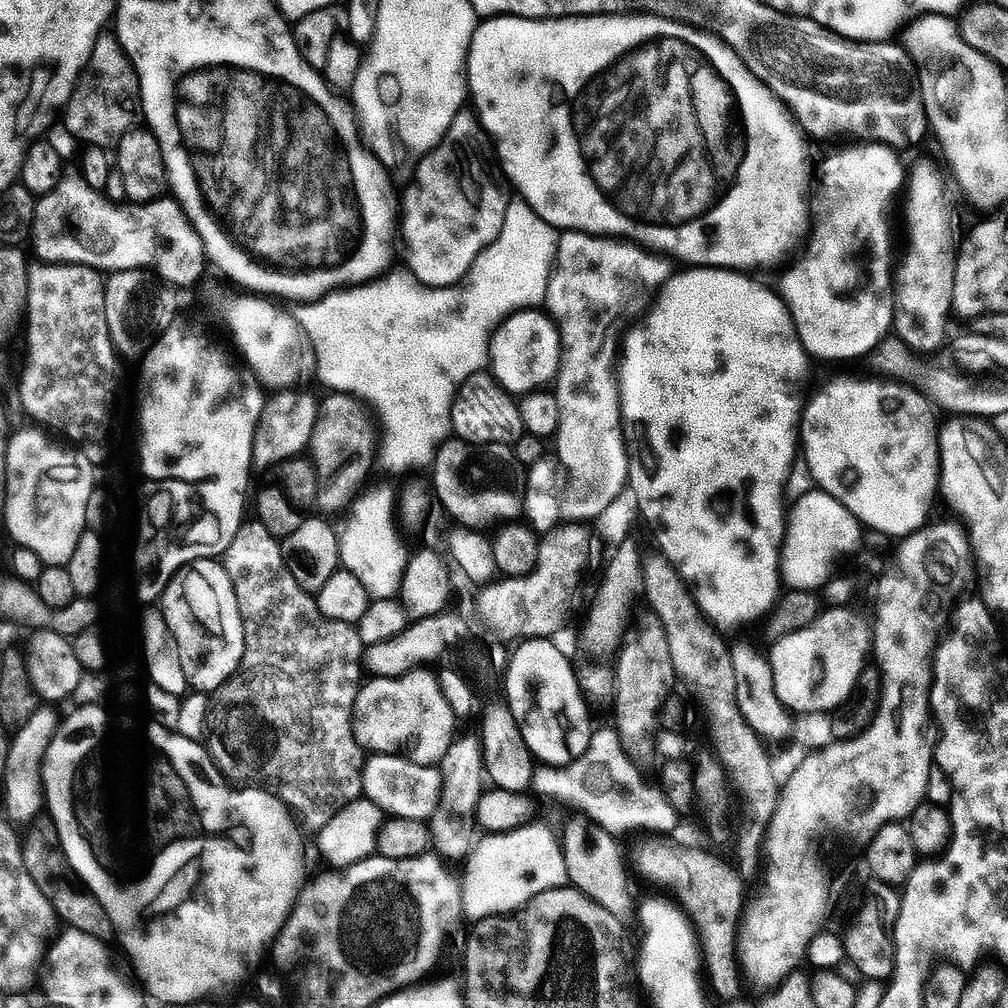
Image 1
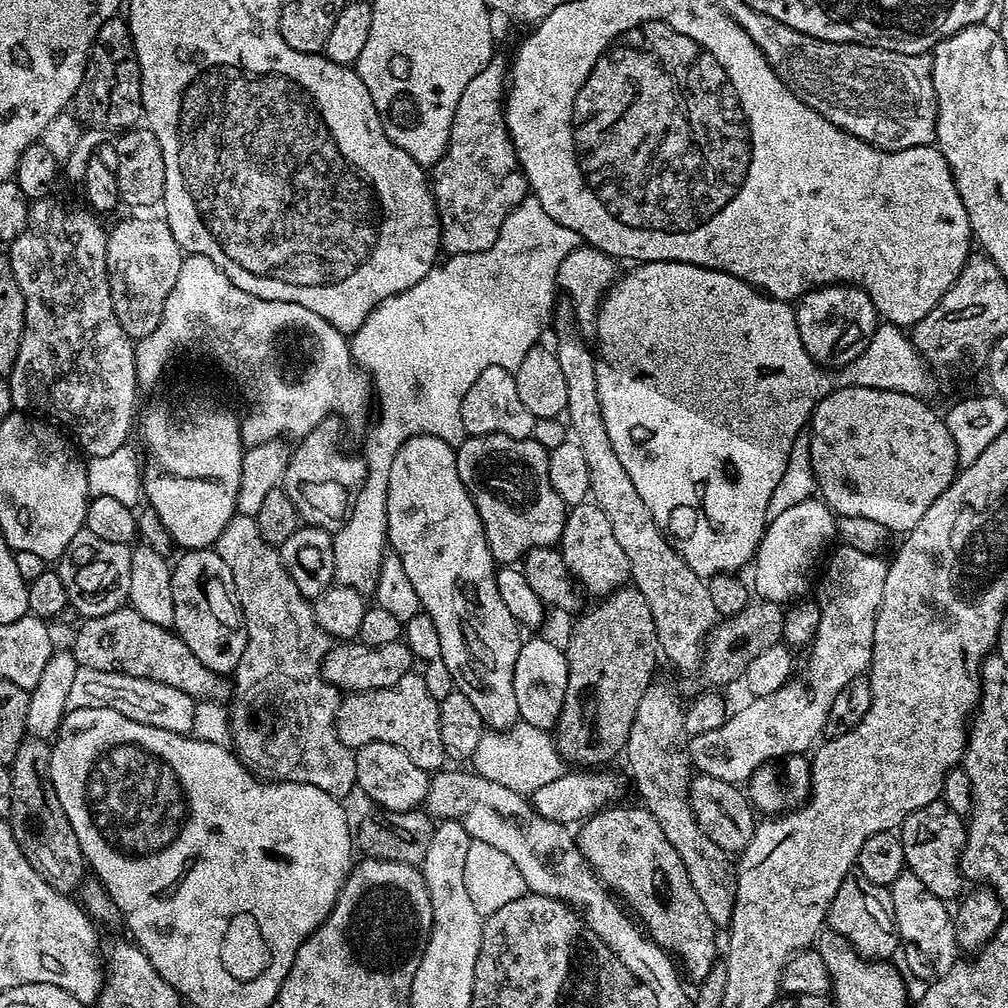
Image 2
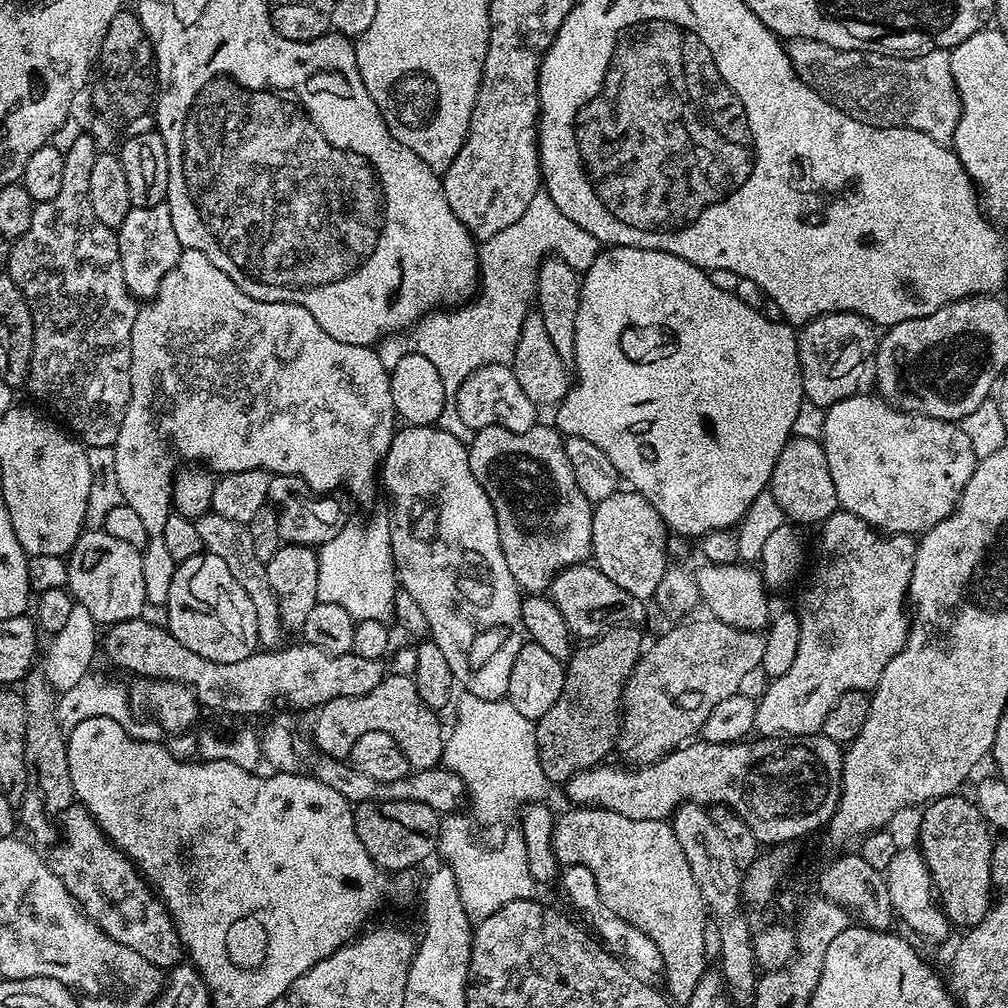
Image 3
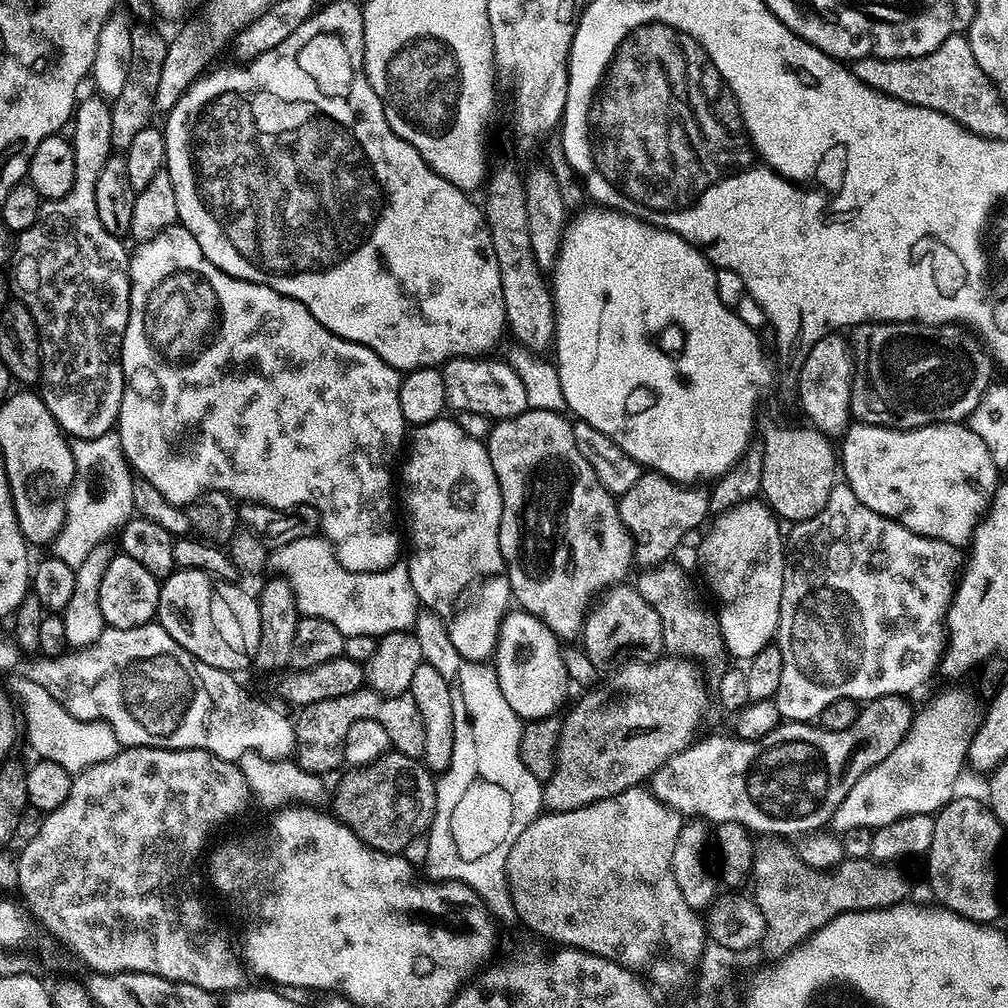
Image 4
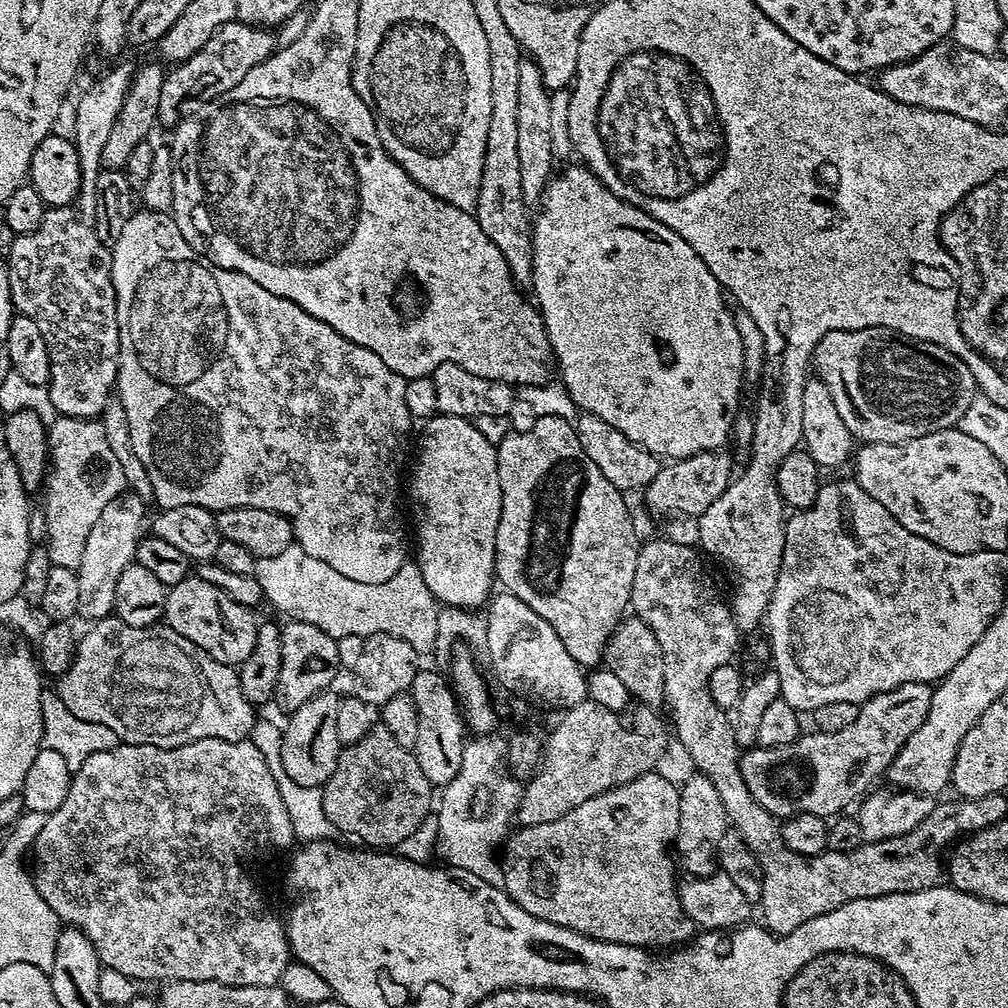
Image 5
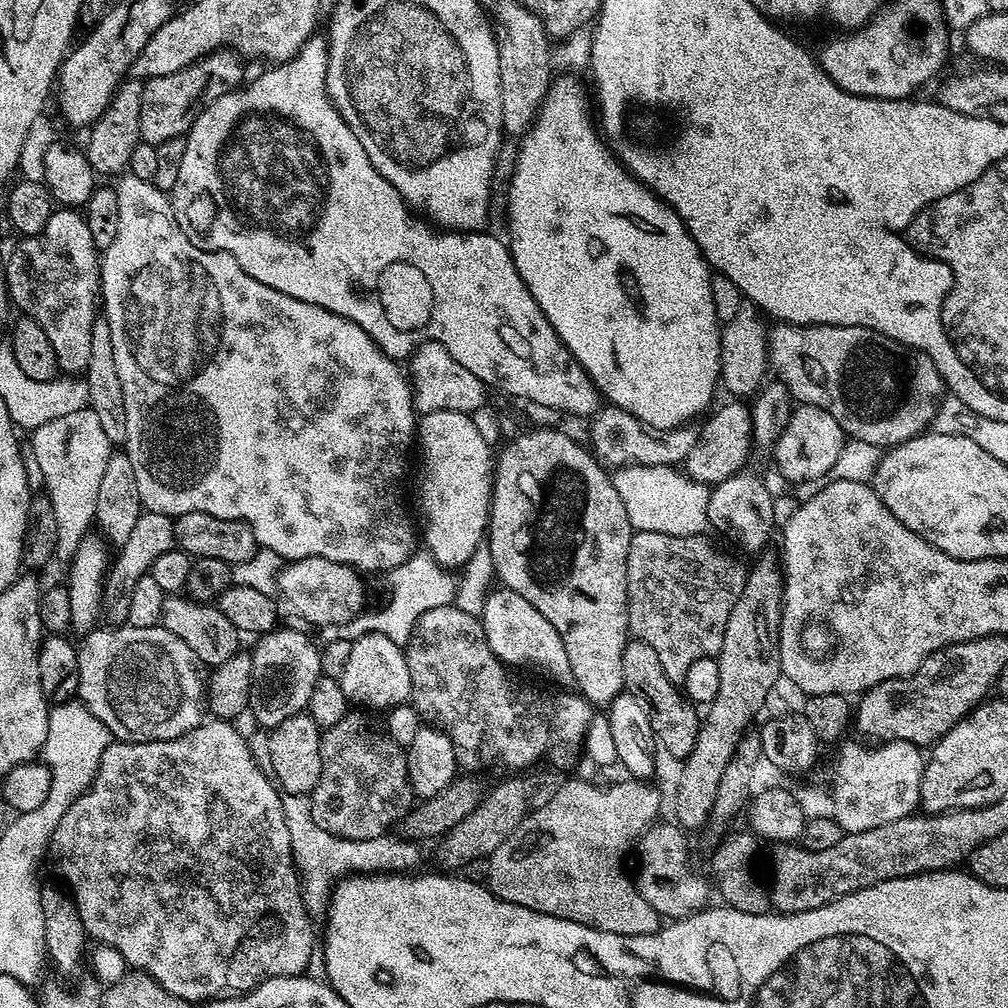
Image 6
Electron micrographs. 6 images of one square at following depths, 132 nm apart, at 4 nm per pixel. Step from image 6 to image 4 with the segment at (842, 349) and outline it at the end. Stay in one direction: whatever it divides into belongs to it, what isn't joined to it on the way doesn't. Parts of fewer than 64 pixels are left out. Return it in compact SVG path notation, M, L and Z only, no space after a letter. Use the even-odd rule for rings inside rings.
M913 322L910 324L861 324L851 333L853 336L850 336L850 343L854 353L852 416L859 423L877 424L883 428L921 428L927 424L955 424L967 421L969 414L974 410L974 406L978 406L978 398L982 398L982 394L988 389L989 384L993 383L993 357L990 355L984 341L971 330L965 331L964 352L960 348L952 349L950 345L943 344L932 332L935 331L931 327Z

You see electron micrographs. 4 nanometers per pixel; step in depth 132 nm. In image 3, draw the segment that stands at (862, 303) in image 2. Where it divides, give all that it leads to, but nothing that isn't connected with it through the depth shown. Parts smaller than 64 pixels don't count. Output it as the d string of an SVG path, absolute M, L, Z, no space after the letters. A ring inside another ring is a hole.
M825 312L799 329L796 349L805 401L827 410L861 391L864 371L869 371L878 343L872 331L873 325L856 312Z

